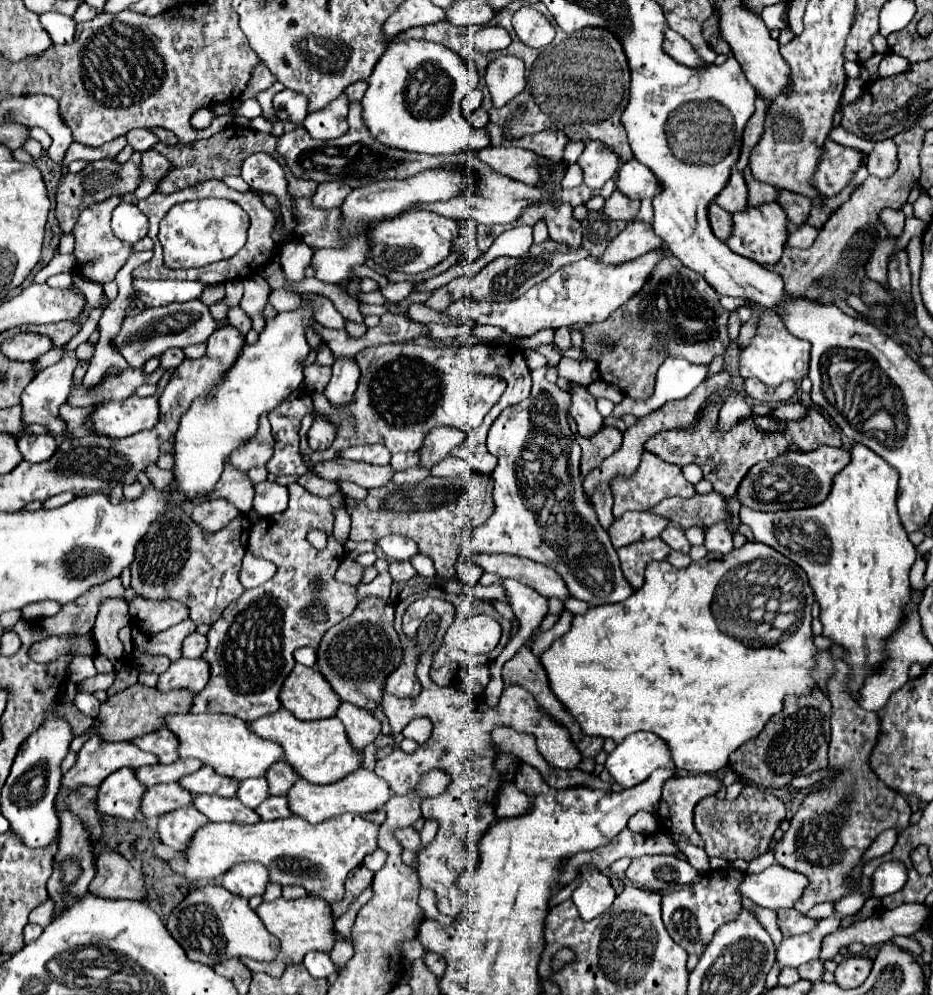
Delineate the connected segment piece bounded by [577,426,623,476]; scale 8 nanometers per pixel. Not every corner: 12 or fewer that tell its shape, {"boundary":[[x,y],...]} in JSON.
{"boundary":[[607,426],[591,438],[577,436],[586,476],[621,448],[623,434]]}

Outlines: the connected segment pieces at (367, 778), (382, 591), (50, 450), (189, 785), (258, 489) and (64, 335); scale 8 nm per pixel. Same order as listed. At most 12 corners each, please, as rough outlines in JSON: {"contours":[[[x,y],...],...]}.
{"contours":[[[359,768],[317,786],[297,780],[289,810],[319,824],[369,814],[391,798],[387,782]],[[389,562],[374,563],[378,576],[368,584],[357,585],[357,599],[368,596],[389,599],[393,580]],[[47,434],[17,440],[27,462],[49,460],[57,440]],[[211,766],[183,776],[179,786],[191,794],[231,798],[239,780],[223,778]],[[265,480],[255,484],[253,510],[269,518],[287,508],[287,488]],[[81,322],[27,324],[23,332],[51,338],[53,348],[63,348]]]}

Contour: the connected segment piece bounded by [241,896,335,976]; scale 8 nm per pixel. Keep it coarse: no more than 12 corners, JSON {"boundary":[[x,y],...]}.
{"boundary":[[283,896],[255,910],[281,942],[251,972],[281,976],[307,950],[331,952],[333,916],[321,898]]}

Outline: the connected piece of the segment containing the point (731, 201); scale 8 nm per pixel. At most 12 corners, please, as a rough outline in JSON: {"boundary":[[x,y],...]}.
{"boundary":[[737,168],[713,202],[727,212],[747,206],[747,184]]}

